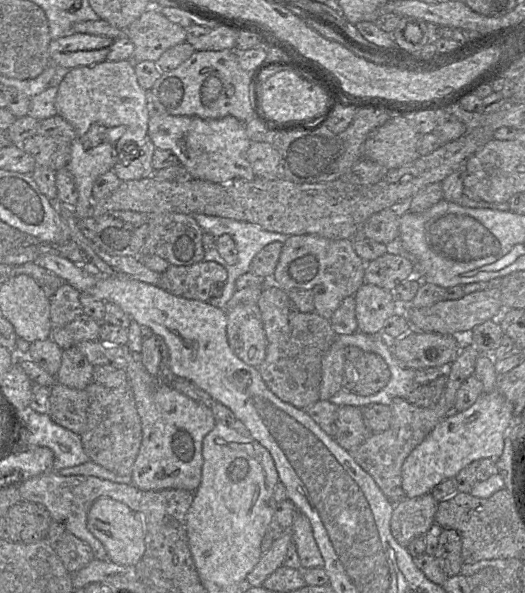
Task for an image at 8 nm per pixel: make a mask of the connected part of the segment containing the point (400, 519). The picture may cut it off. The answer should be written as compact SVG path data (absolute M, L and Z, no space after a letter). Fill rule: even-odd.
M432 493L396 502L390 521L395 540L407 548L415 538L424 536L435 523L438 504Z

